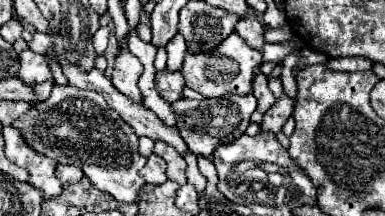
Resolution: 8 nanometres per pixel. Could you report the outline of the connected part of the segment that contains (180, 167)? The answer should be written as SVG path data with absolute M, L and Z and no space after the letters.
M155 142L155 150L157 156L161 156L167 162L167 178L169 180L177 180L179 184L185 184L185 160L181 160L181 154L177 150L173 150L173 146L163 144L163 142Z

